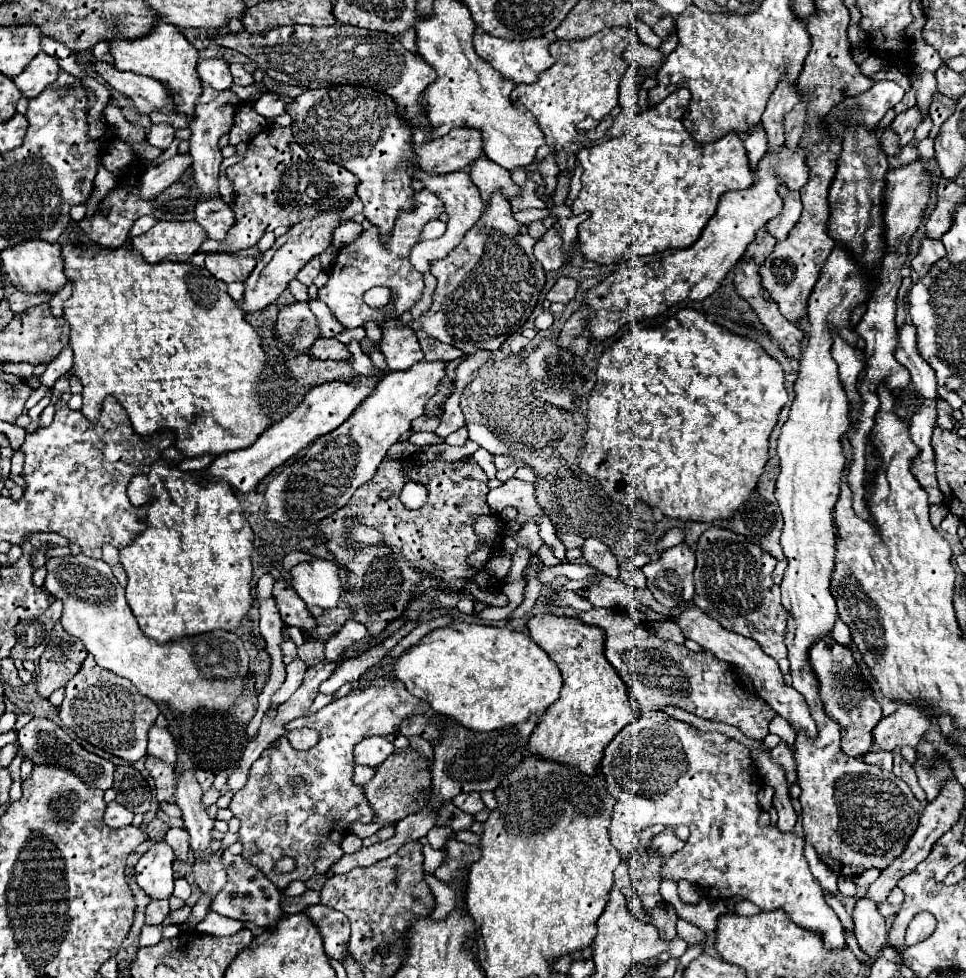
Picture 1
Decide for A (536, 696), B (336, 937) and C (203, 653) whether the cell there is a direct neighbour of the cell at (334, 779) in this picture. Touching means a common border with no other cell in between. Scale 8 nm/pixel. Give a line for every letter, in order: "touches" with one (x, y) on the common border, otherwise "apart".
A: touches (413, 694)
B: apart
C: apart

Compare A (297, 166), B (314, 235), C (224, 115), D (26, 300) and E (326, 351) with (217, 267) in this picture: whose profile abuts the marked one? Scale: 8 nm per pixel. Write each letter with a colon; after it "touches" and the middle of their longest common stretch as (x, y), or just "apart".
A: touches (221, 252)
B: touches (251, 272)
C: apart
D: apart
E: apart

